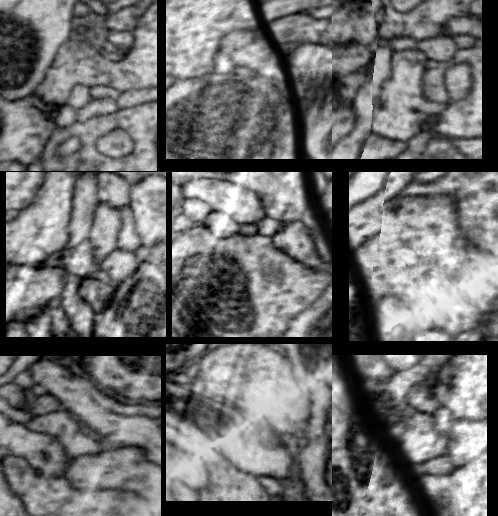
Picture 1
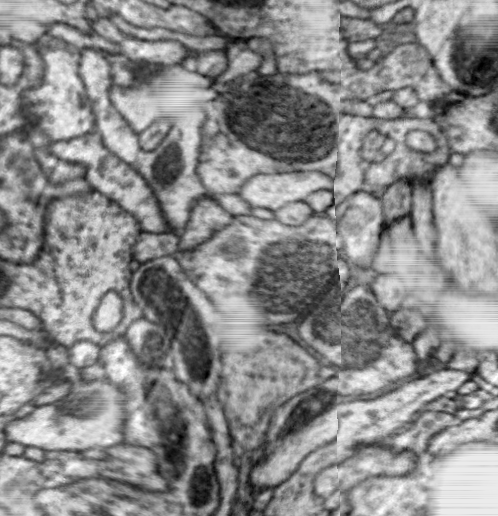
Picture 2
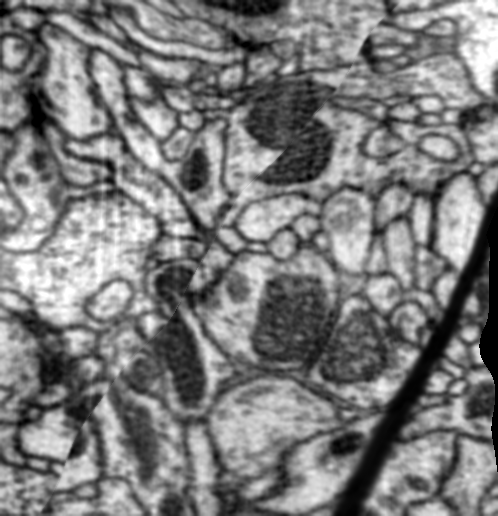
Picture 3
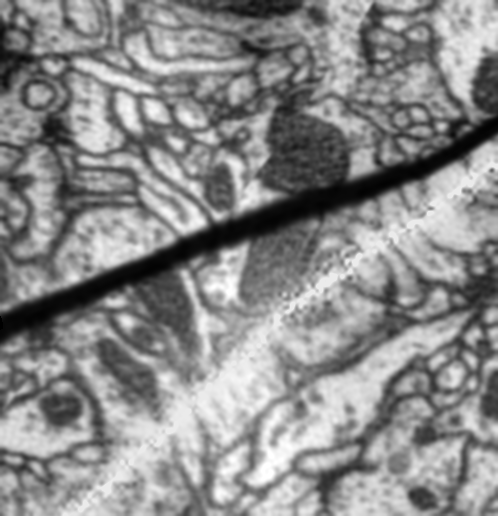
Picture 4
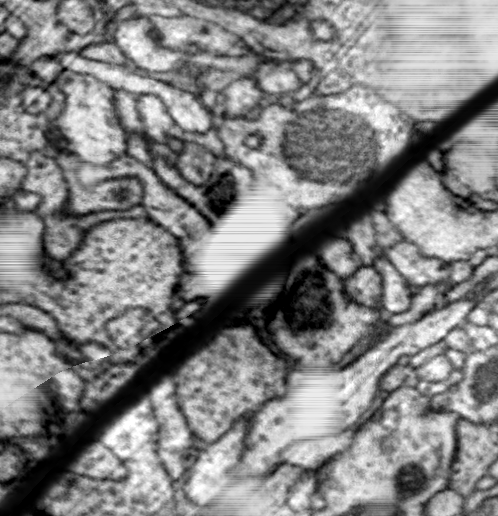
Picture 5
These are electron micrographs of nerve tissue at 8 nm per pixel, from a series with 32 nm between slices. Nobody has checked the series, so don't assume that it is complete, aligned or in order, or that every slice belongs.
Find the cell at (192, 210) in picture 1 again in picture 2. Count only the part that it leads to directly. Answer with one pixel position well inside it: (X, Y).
(320, 201)

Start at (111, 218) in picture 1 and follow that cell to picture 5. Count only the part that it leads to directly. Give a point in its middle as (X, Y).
(361, 236)

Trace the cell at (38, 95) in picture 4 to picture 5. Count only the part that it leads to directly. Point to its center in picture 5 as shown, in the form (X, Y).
(32, 100)

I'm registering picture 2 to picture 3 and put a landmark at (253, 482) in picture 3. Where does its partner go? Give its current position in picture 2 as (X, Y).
(253, 452)

